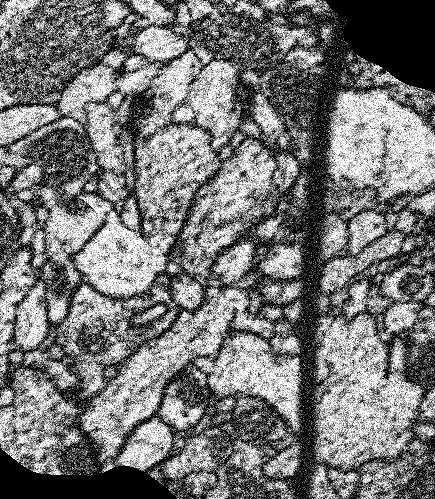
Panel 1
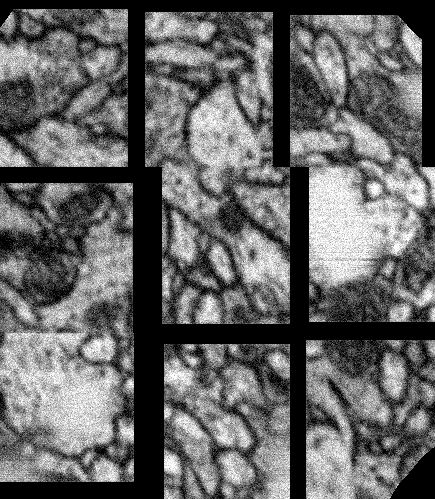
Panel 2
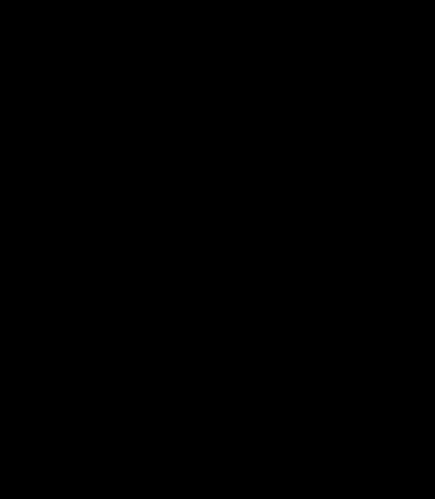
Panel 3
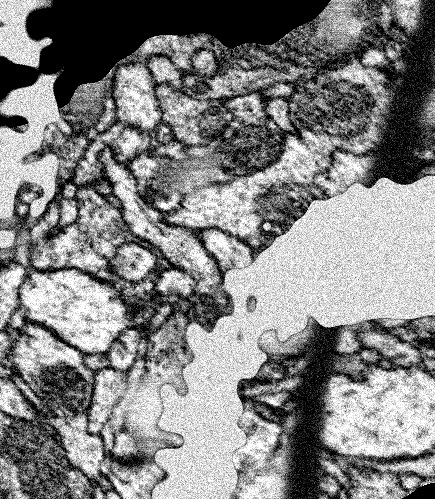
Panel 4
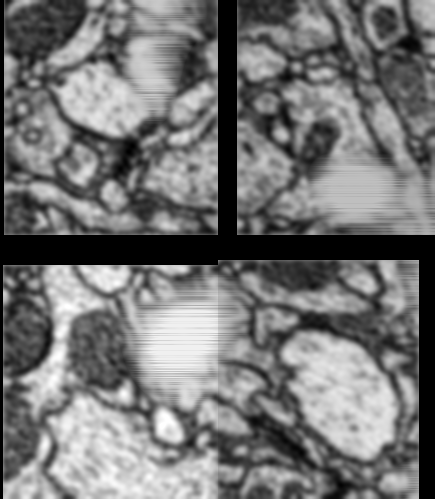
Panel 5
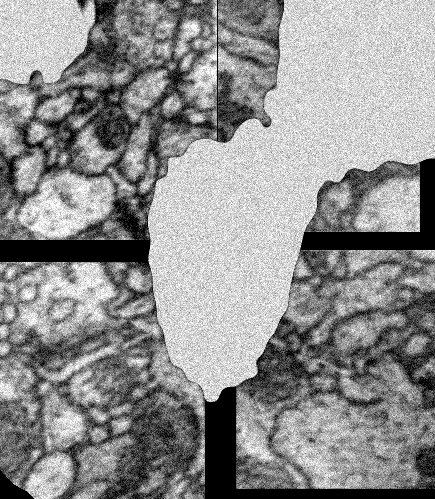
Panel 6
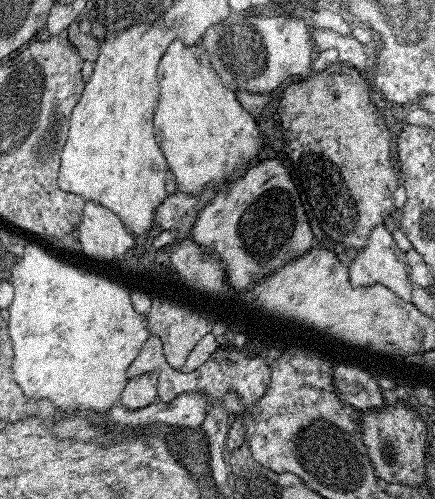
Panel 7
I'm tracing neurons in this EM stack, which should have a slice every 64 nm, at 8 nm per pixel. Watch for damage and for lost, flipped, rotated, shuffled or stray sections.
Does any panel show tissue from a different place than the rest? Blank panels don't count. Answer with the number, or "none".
7

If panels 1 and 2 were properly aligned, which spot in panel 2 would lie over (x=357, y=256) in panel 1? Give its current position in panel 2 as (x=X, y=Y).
(x=205, y=459)

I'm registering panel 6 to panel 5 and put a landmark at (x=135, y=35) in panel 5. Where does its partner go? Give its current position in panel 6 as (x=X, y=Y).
(x=65, y=141)

